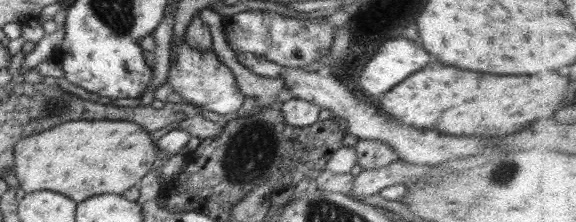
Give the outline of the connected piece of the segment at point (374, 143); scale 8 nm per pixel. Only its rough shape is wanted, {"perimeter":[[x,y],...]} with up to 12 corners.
{"perimeter":[[358,140],[354,169],[380,169],[400,159],[380,140]]}

